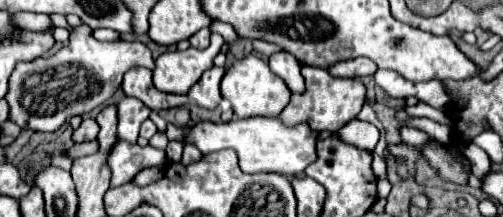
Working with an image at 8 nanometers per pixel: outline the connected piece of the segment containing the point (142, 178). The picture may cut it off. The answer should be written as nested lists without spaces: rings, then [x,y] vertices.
[[[157,167],[146,168],[140,171],[132,181],[134,184],[139,186],[147,186],[162,178],[162,170]]]

